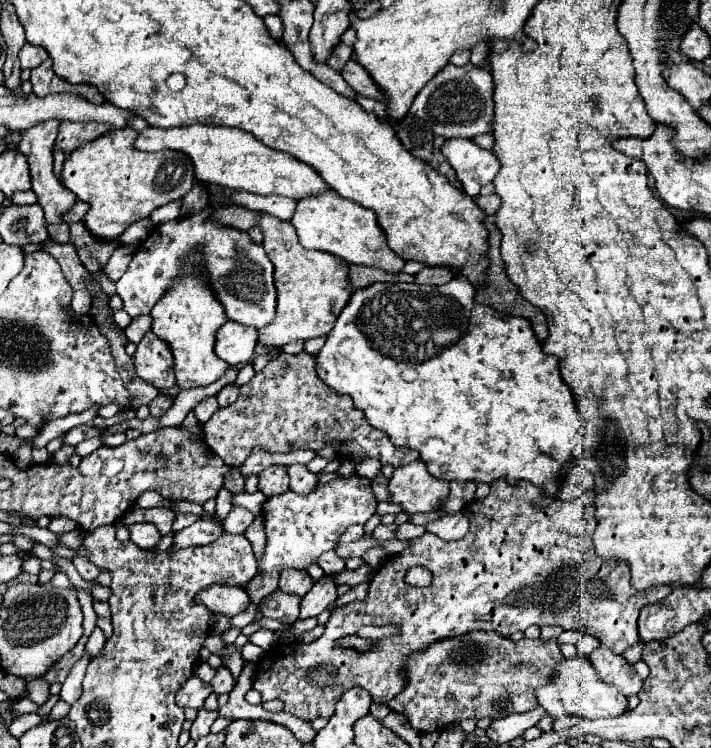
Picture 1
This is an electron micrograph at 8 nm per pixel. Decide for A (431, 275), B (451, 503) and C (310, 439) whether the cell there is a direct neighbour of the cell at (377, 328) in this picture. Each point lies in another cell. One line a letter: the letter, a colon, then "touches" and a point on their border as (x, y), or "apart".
A: touches (434, 284)
B: touches (463, 481)
C: touches (356, 408)

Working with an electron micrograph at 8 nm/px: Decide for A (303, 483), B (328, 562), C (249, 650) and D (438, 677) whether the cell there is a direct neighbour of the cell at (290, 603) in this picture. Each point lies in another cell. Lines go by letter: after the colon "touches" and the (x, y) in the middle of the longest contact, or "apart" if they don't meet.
A: apart
B: apart
C: apart
D: apart

